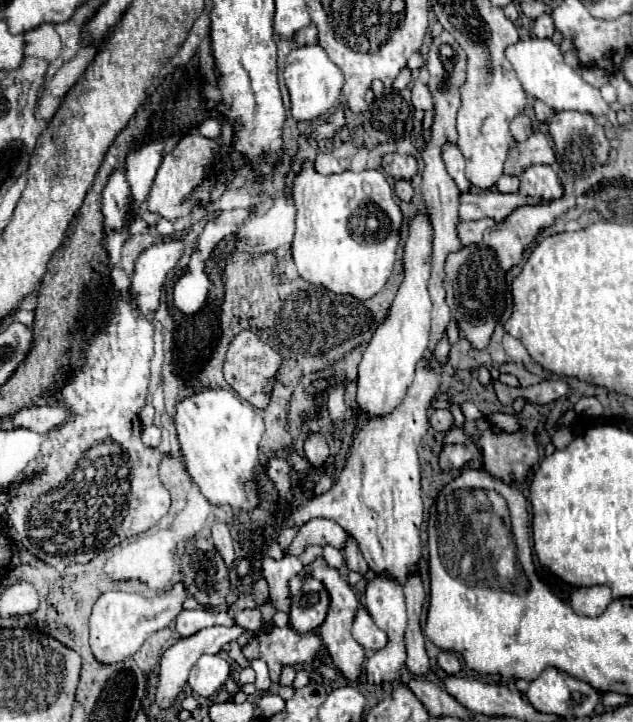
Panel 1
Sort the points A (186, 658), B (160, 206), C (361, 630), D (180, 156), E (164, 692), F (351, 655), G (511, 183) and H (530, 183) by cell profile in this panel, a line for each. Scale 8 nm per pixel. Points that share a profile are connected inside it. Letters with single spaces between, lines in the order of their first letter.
A E
B D
C
F
G
H

